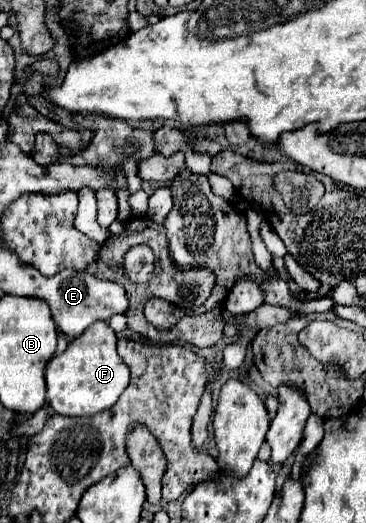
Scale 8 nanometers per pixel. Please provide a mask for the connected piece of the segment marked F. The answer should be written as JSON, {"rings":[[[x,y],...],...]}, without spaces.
{"rings":[[[93,323],[83,335],[73,339],[65,353],[55,355],[45,371],[47,399],[55,413],[81,417],[111,409],[129,383],[129,367],[117,353],[117,337],[109,323]]]}

